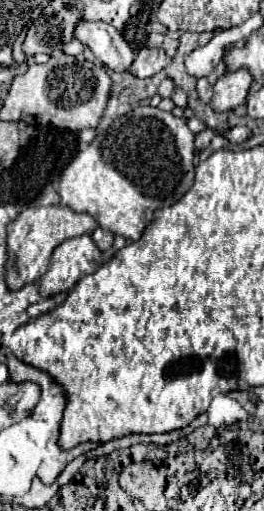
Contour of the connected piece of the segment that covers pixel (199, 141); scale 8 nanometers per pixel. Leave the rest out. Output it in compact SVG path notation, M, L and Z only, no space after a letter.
M207 128L204 131L195 135L195 149L196 151L201 151L208 147L215 135L215 131L211 128Z

